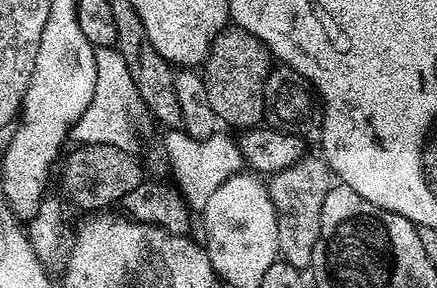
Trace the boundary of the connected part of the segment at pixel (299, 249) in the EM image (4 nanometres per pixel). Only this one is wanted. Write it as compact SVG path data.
M305 156L289 168L270 175L267 182L267 191L277 212L279 253L282 261L293 264L293 268L301 272L306 271L313 260L313 248L317 244L321 228L321 204L325 204L325 196L331 191L332 185L331 167L319 156Z

